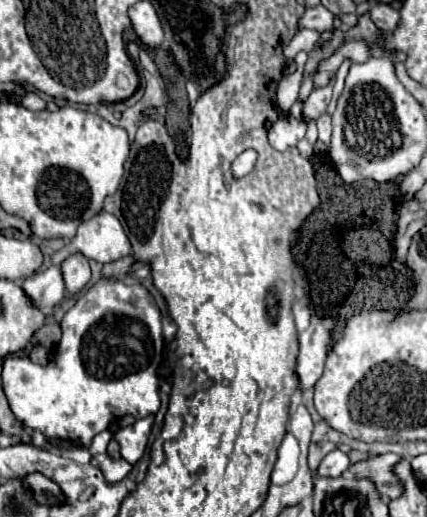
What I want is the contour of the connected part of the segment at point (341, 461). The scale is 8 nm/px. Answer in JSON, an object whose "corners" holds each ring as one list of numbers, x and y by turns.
{"corners":[[335,449,335,451,331,451,331,453,327,453,327,455,323,457,317,473,319,473,321,477,341,477,341,475,349,469,349,463,351,463,351,461,349,461,347,453]]}

